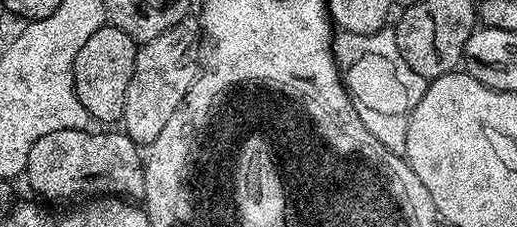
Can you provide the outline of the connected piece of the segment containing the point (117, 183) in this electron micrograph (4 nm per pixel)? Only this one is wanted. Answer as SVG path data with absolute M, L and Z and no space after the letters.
M86 128L84 130L60 130L59 132L47 132L47 136L35 140L31 152L27 152L27 164L25 165L24 181L29 181L29 186L37 194L50 198L53 202L61 202L72 194L89 194L85 196L133 196L129 194L144 195L145 192L145 168L143 165L143 154L137 143L132 142L120 129L117 128Z

